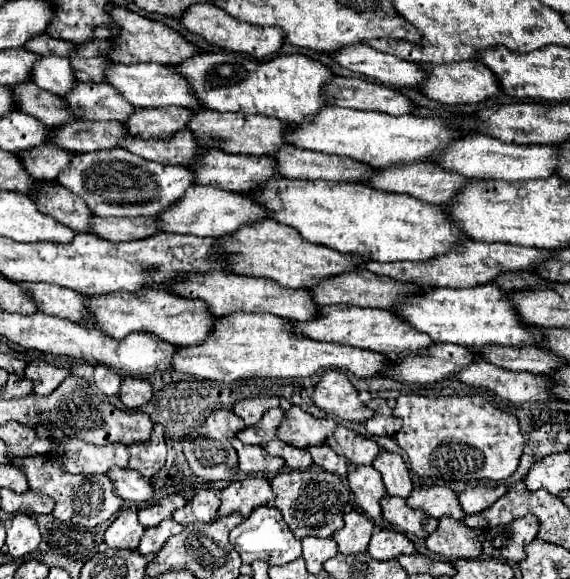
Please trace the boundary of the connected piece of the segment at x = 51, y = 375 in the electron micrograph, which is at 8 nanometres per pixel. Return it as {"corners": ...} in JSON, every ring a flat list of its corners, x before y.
{"corners":[[34,360,26,366,26,378,34,378,34,394,48,396,54,392,64,378,70,376,70,370,48,366,42,360]]}

